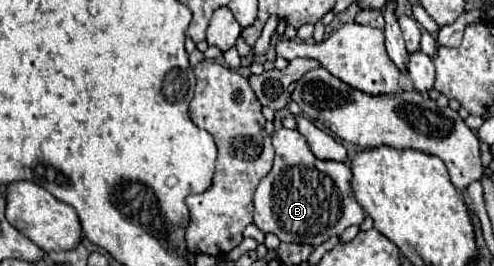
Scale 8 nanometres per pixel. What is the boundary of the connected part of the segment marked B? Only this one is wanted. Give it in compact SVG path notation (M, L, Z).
M281 128L273 132L273 146L275 146L275 164L271 172L259 182L255 190L255 214L253 222L263 234L275 234L281 242L295 242L295 244L309 244L319 246L333 236L341 236L345 228L359 226L365 220L361 206L357 204L353 190L351 190L351 168L345 162L335 160L319 160L309 150L305 138L297 130Z

